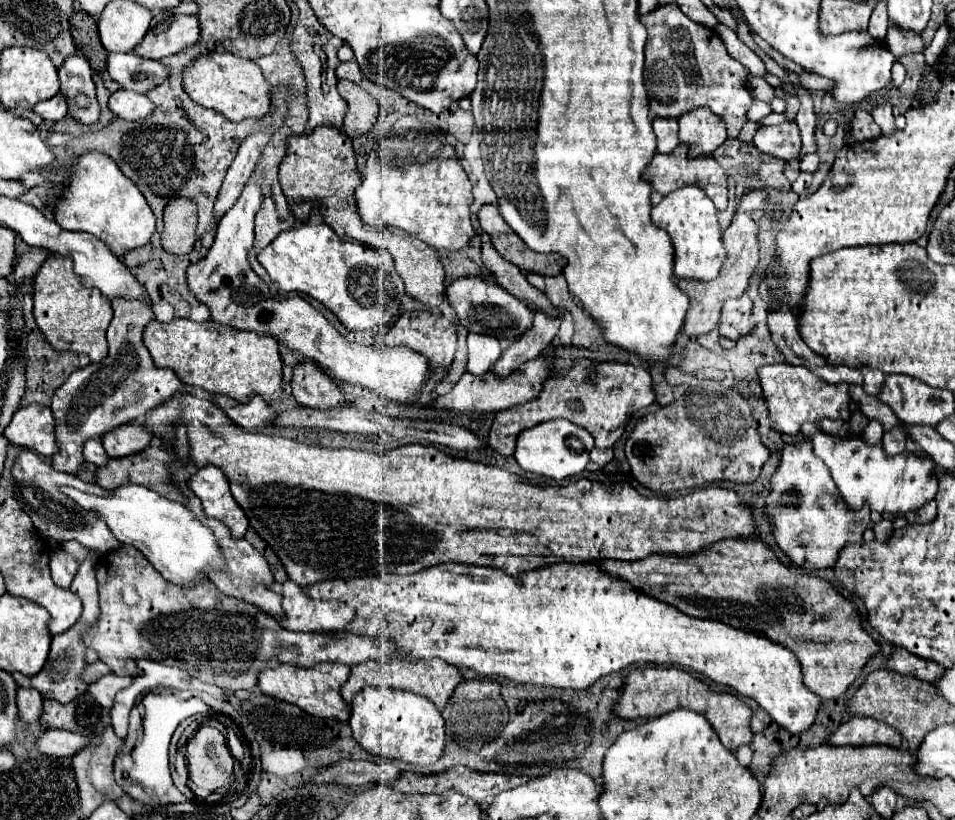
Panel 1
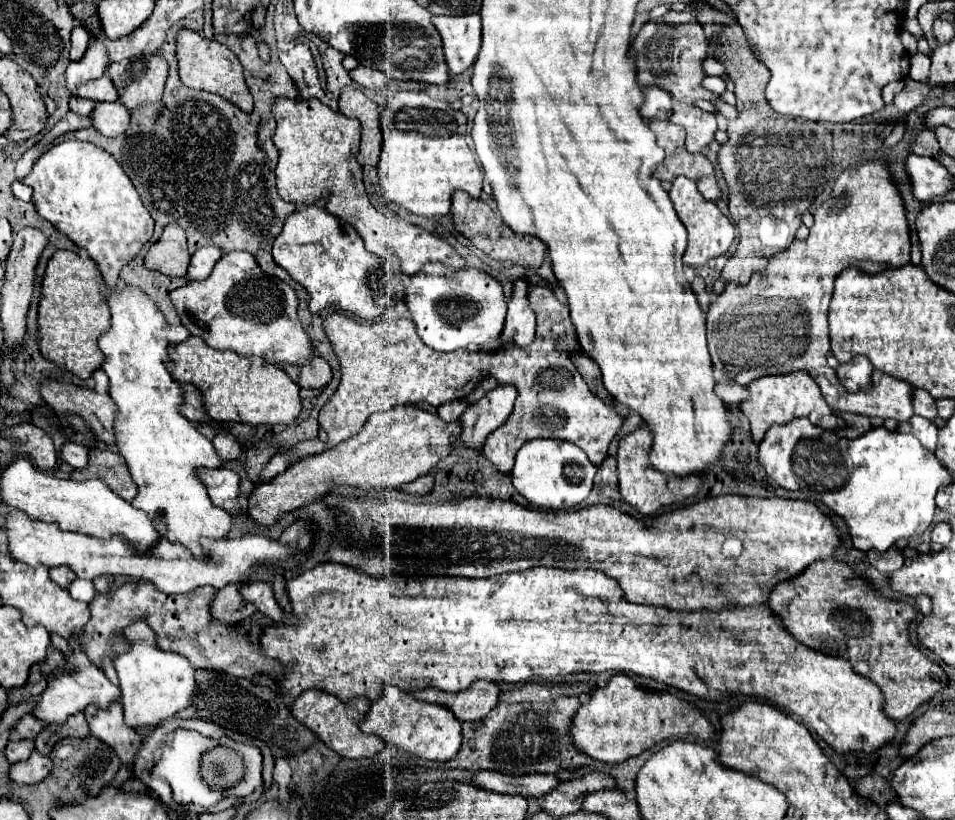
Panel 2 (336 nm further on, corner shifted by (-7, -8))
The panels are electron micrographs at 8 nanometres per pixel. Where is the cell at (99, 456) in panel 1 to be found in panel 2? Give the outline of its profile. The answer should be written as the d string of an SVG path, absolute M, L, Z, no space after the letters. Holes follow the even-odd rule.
M68 441L68 443L64 443L62 449L60 449L60 457L62 457L62 461L66 461L68 465L80 469L80 467L84 467L86 461L88 461L88 449L82 447L82 445L78 445L78 443Z

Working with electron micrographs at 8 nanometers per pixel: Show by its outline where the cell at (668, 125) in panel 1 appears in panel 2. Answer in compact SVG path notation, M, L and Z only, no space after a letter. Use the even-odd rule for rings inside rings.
M656 85L642 87L642 105L640 105L640 115L648 119L668 119L670 117L670 105L672 97L658 89Z

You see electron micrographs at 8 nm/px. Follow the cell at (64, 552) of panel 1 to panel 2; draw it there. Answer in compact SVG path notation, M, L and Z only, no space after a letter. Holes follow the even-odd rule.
M54 567L54 569L50 569L50 579L56 583L56 585L60 585L60 587L68 587L76 577L74 577L74 573L70 573L70 569L66 569L66 567Z

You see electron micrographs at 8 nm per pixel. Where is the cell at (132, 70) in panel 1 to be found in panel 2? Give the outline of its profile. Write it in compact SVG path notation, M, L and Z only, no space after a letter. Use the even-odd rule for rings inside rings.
M102 75L100 79L86 81L86 83L78 85L78 97L92 99L92 101L118 101L114 83L106 75Z

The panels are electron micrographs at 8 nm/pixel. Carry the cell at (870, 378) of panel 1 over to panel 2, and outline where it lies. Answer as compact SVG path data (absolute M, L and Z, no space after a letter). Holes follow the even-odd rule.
M854 359L850 363L842 363L836 369L836 375L840 379L840 383L854 391L854 389L864 389L866 385L870 385L870 373L872 373L872 365L868 363L868 359Z

